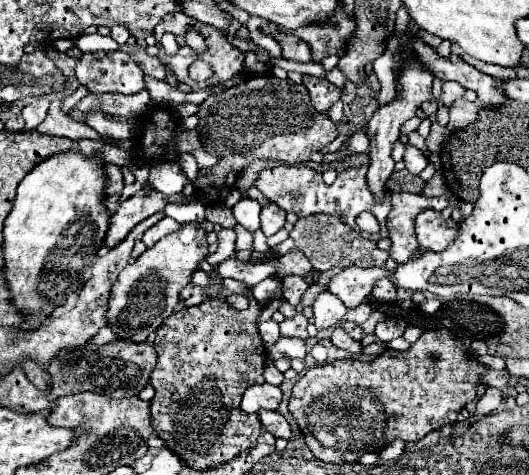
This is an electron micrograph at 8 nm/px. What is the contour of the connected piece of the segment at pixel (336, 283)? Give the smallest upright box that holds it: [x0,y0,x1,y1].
[327,266,389,308]

